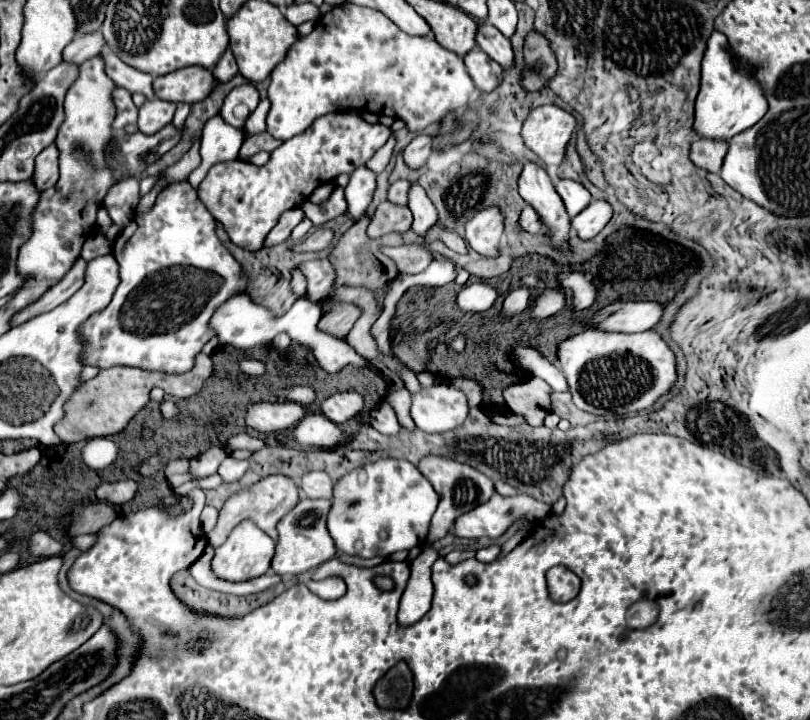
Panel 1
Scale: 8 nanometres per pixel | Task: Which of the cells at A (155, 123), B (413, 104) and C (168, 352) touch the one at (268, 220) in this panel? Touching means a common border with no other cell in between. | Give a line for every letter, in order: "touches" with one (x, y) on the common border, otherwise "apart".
A: apart
B: touches (313, 122)
C: touches (205, 206)

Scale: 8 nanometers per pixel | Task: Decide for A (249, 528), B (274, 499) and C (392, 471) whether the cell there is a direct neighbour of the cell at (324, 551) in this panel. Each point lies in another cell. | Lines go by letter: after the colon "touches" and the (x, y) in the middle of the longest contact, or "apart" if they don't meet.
A: touches (273, 555)
B: touches (283, 516)
C: touches (328, 529)

